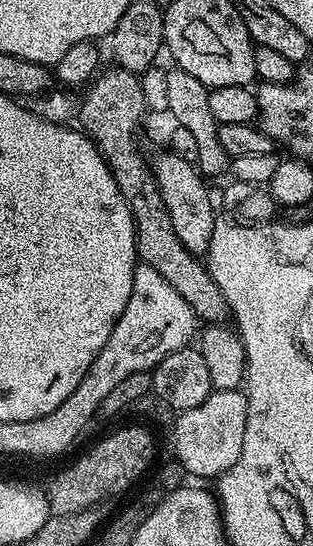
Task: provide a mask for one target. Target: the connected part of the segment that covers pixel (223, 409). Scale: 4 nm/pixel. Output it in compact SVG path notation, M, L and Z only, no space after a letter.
M211 391L210 396L200 406L192 406L192 410L184 410L173 417L174 420L174 456L183 464L181 467L194 476L211 476L217 478L236 466L236 458L240 458L240 450L244 450L244 430L248 422L248 406L245 395L241 391Z

